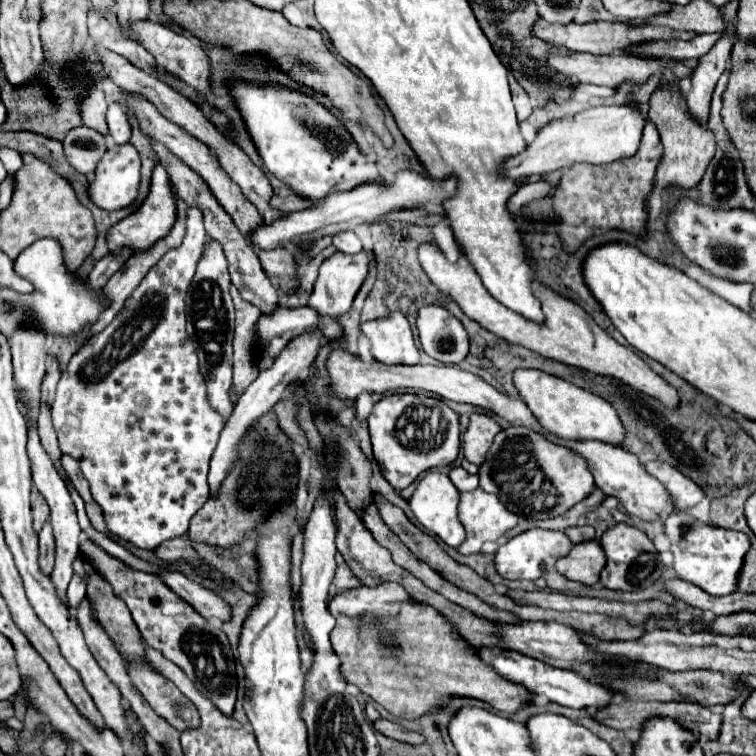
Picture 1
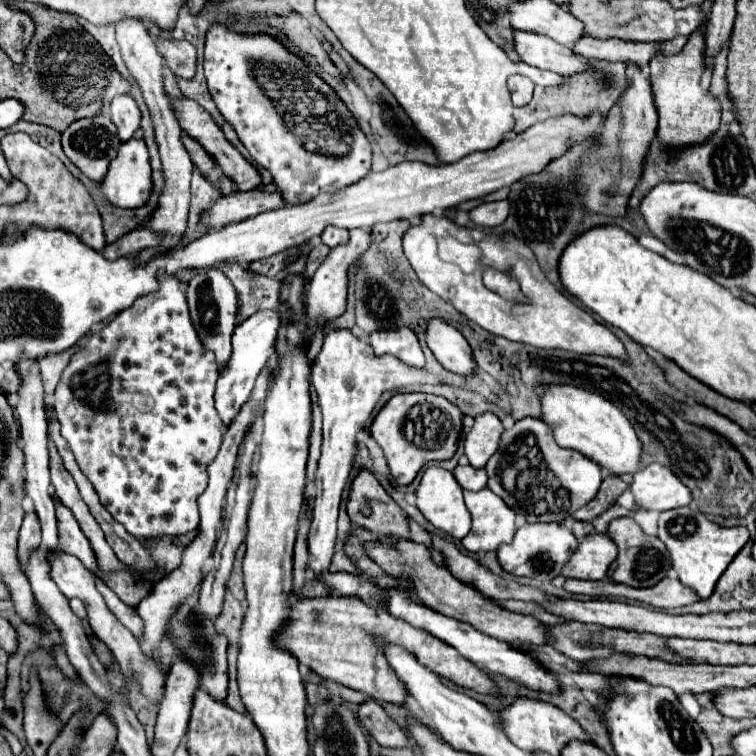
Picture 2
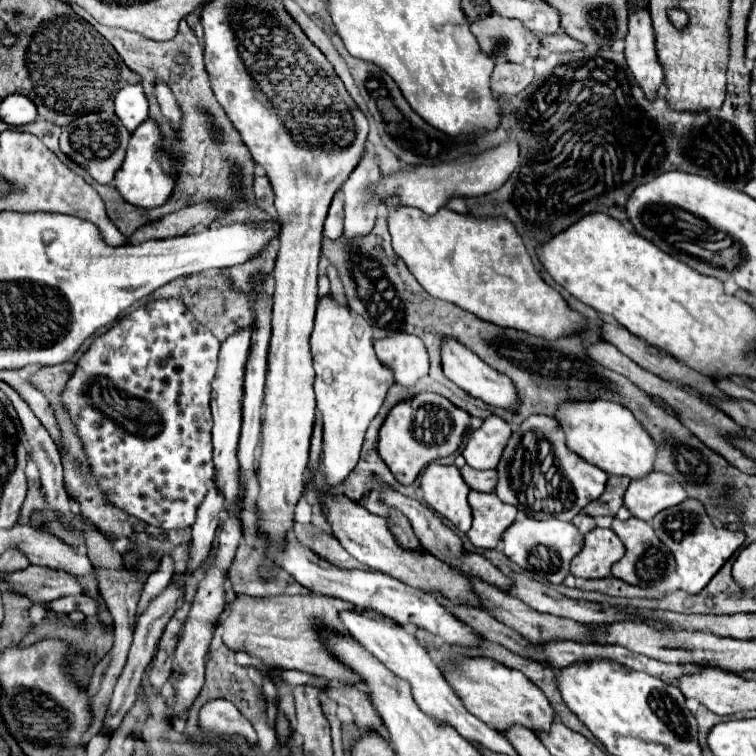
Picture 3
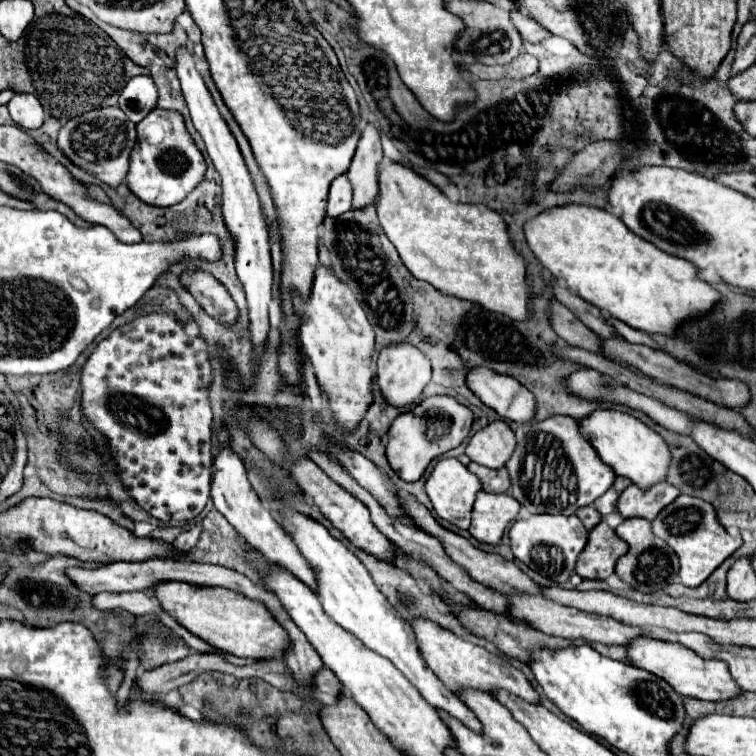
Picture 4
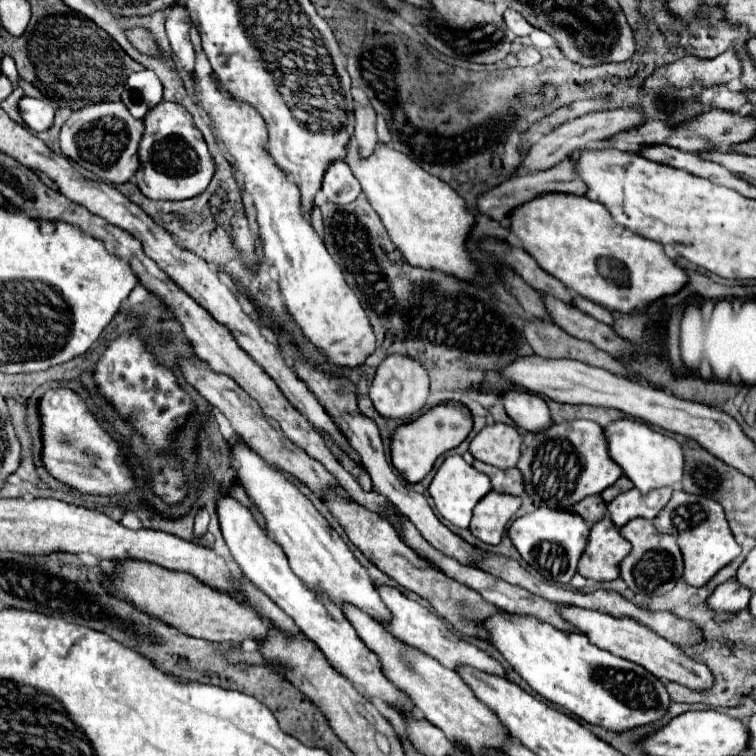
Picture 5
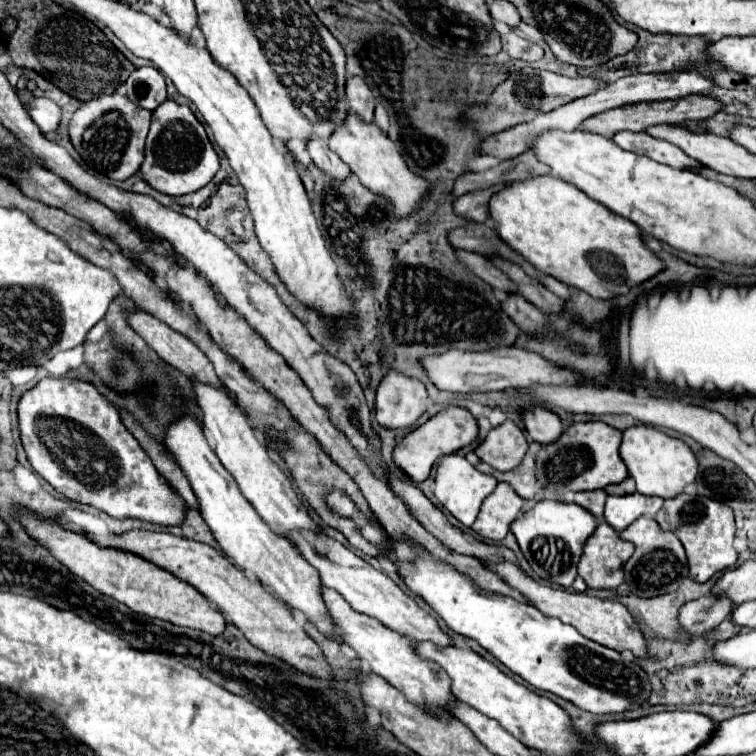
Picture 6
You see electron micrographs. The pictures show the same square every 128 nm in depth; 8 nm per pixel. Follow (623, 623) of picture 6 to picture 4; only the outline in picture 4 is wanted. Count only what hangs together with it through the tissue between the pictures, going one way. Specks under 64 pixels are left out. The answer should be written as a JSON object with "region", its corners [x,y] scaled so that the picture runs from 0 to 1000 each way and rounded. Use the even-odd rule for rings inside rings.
{"region":[[[847,841],[847,844],[836,847],[828,854],[828,860],[831,860],[831,870],[839,881],[865,889],[868,894],[881,899],[899,921],[952,929],[952,926],[966,926],[968,921],[979,921],[979,915],[981,915],[981,910],[968,899],[963,881],[955,873],[926,870],[918,860],[913,860],[902,852],[889,852],[889,849],[876,849],[876,847],[862,847],[862,844]]]}

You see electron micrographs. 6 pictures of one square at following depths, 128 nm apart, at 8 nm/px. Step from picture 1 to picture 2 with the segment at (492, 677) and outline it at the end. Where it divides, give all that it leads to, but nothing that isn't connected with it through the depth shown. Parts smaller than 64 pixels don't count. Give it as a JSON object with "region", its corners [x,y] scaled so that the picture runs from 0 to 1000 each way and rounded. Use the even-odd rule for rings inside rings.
{"region":[[[474,788],[394,791],[386,802],[386,820],[365,841],[370,854],[384,860],[397,878],[407,881],[421,894],[476,913],[492,926],[534,934],[540,913],[529,905],[524,889],[519,889],[519,881],[508,873],[497,847],[503,847],[503,852],[534,854],[534,860],[545,862],[556,878],[577,889],[577,894],[601,902],[603,907],[630,913],[632,918],[661,921],[661,913],[648,899],[648,894],[630,878],[611,870],[598,854],[579,847],[569,836],[553,833],[529,817],[521,817],[511,804],[489,804]]]}

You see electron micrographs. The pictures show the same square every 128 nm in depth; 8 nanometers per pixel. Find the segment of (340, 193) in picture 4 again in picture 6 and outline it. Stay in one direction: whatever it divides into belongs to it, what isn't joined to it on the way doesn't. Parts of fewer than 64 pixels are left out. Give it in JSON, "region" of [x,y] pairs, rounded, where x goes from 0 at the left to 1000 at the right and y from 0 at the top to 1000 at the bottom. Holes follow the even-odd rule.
{"region":[[[413,183],[407,188],[407,201],[410,201],[410,209],[413,214],[423,222],[423,228],[429,233],[434,233],[437,238],[455,238],[463,233],[463,222],[434,196],[434,188],[431,185],[423,185],[423,183]]]}

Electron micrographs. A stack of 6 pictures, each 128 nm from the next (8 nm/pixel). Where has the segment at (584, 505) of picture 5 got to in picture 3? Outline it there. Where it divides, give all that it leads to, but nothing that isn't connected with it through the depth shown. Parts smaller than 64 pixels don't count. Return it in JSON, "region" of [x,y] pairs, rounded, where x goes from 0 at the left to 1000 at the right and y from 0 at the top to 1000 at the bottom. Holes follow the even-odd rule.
{"region":[[[767,677],[767,680],[757,688],[757,693],[759,693],[770,706],[778,706],[778,704],[786,698],[786,685],[780,685],[778,680]]]}

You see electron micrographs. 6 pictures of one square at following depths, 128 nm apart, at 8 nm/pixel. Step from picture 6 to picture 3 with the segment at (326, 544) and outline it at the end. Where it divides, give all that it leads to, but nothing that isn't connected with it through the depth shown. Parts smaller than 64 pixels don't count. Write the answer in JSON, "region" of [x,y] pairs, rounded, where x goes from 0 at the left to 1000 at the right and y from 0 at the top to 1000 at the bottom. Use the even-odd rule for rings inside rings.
{"region":[[[611,870],[587,886],[587,897],[611,923],[619,942],[632,947],[640,958],[659,968],[669,968],[677,960],[693,960],[704,968],[728,966],[735,942],[714,910],[709,910],[688,886],[675,886],[646,870]]]}

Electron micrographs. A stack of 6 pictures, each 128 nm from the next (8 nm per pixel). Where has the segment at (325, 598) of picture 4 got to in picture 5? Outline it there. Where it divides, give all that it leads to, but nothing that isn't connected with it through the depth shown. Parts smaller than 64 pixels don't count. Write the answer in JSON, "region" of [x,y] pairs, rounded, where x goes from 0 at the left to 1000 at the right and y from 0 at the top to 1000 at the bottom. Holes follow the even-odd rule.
{"region":[[[323,585],[312,587],[304,595],[304,606],[315,638],[325,646],[325,653],[352,688],[354,709],[373,722],[389,759],[405,772],[405,778],[429,786],[447,804],[452,804],[452,799],[466,799],[513,833],[513,820],[519,820],[519,815],[513,815],[513,804],[503,794],[492,765],[487,762],[484,751],[468,738],[466,728],[455,720],[447,704],[437,698],[431,685],[415,672],[415,667],[386,638],[381,638],[373,624],[352,614]]]}

